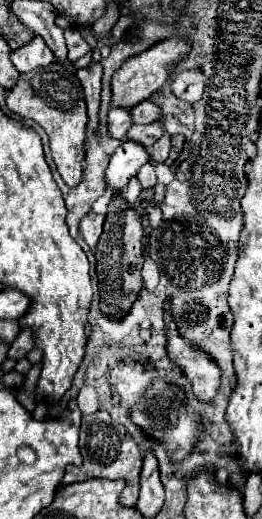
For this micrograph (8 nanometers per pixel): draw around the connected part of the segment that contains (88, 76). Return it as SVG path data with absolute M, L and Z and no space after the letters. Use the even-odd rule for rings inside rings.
M91 62L87 68L81 68L77 72L77 78L83 86L83 92L85 92L85 102L87 102L87 116L89 116L89 130L95 132L97 126L99 126L99 94L101 94L101 74L103 74L103 68L99 62Z

